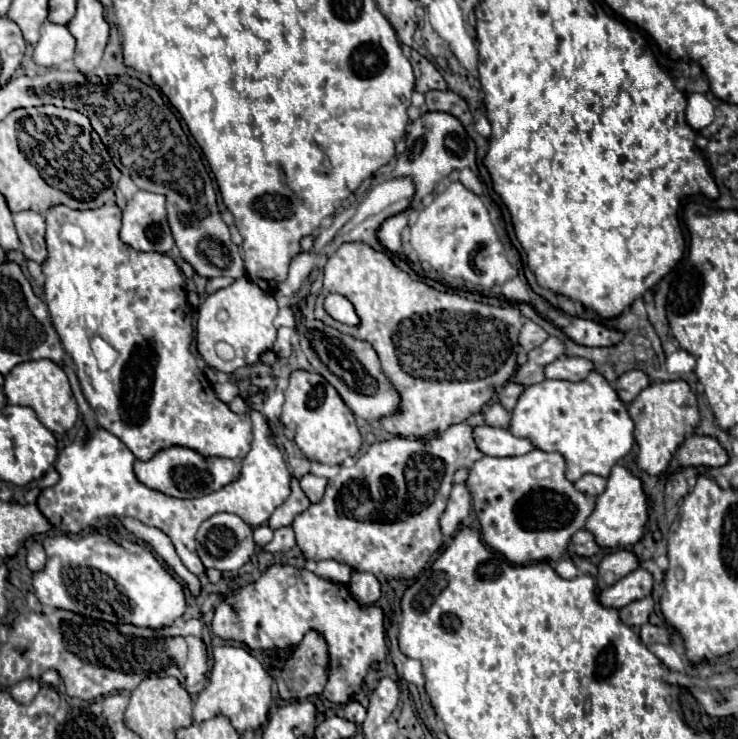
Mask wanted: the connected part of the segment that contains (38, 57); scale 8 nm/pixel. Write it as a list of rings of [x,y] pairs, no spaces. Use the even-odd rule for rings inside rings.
[[[44,22],[40,28],[40,40],[34,46],[34,54],[32,60],[38,66],[58,66],[66,60],[74,58],[74,36],[68,32],[66,26],[60,24],[52,24],[52,22]]]

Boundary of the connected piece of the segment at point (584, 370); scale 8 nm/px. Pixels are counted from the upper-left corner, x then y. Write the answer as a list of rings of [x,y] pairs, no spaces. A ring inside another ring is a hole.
[[[560,356],[544,368],[544,376],[554,378],[554,380],[580,382],[592,370],[594,370],[594,366],[592,366],[590,360],[584,360],[584,358],[578,358],[578,356]]]

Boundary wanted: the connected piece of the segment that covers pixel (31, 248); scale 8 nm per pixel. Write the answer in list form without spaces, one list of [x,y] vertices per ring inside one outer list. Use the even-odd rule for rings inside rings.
[[[30,210],[18,212],[18,214],[14,214],[14,224],[16,224],[18,236],[22,242],[22,254],[28,260],[42,264],[48,256],[46,240],[44,240],[44,234],[46,234],[44,216],[38,212],[30,212]]]

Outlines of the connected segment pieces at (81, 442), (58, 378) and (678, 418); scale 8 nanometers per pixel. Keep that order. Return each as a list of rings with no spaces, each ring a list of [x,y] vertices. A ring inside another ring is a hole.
[[[252,410],[250,416],[254,438],[250,452],[242,460],[240,476],[234,482],[226,484],[224,488],[192,500],[172,498],[138,482],[132,470],[136,458],[126,448],[126,444],[104,428],[90,430],[88,426],[82,426],[76,434],[76,440],[62,450],[62,456],[58,454],[56,470],[60,474],[60,480],[56,482],[56,486],[44,488],[40,492],[38,508],[44,516],[48,516],[50,524],[62,534],[78,534],[106,516],[114,520],[136,518],[146,526],[156,526],[158,530],[166,532],[172,538],[174,548],[182,558],[182,564],[192,574],[200,576],[206,572],[206,568],[196,554],[194,536],[198,532],[198,526],[208,516],[214,516],[218,512],[232,512],[240,516],[246,524],[260,526],[268,522],[272,512],[290,496],[290,472],[284,462],[284,450],[272,440],[266,418],[256,410]],[[46,510],[50,510],[50,514]]]
[[[46,358],[44,360],[28,360],[28,362],[14,366],[4,378],[4,392],[6,392],[8,404],[20,404],[20,406],[32,408],[36,412],[38,420],[50,432],[66,432],[78,420],[78,404],[72,396],[68,376],[52,360],[46,360]]]
[[[684,380],[650,384],[648,388],[644,388],[644,392],[636,396],[636,400],[628,404],[628,412],[636,424],[636,430],[634,430],[634,440],[638,444],[636,464],[640,470],[652,476],[658,476],[666,470],[676,448],[682,444],[688,432],[694,430],[700,422],[696,396],[692,394],[690,386]]]

